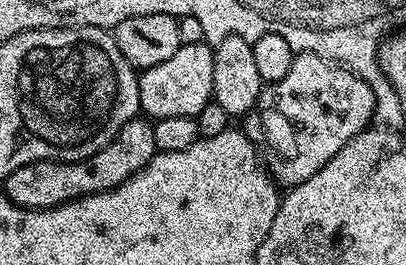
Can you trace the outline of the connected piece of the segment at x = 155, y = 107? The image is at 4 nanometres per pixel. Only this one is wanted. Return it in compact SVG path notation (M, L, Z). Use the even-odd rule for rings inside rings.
M202 42L195 45L182 44L167 62L151 66L140 73L138 90L141 99L140 111L153 120L179 118L180 116L197 117L199 110L213 100L213 48Z

